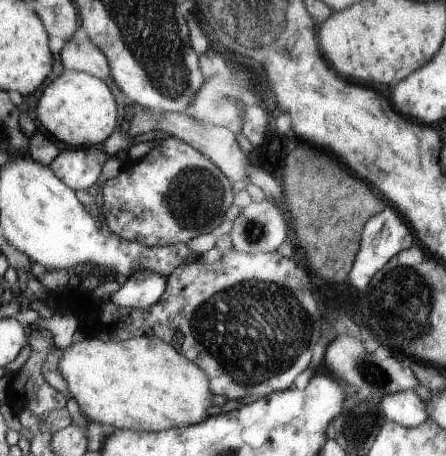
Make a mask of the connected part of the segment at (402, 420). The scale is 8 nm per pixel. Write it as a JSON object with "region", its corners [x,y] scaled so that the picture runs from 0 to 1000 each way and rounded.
{"region":[[[899,855],[863,864],[854,875],[854,890],[872,923],[926,936],[962,917],[948,882],[930,855]]]}

